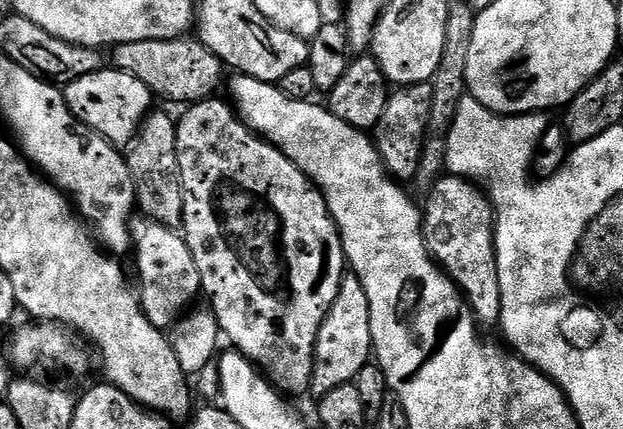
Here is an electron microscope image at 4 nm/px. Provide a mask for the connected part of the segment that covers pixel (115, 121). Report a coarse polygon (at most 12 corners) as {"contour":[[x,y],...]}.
{"contour":[[113,66],[66,85],[69,110],[116,146],[153,111],[149,86]]}

